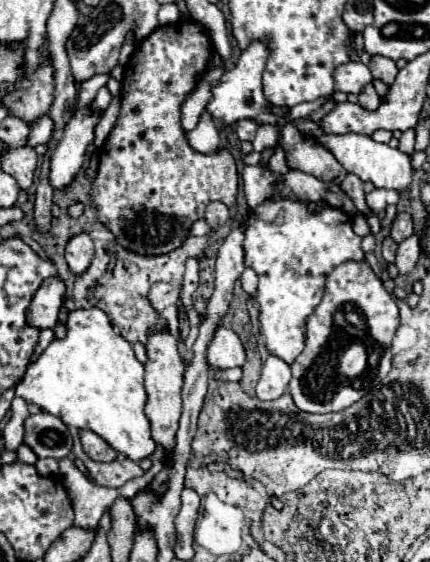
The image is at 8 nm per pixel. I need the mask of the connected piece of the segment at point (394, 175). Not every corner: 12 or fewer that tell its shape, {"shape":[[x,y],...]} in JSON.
{"shape":[[300,121],[348,173],[378,189],[406,191],[410,155],[366,135],[324,135]]}

